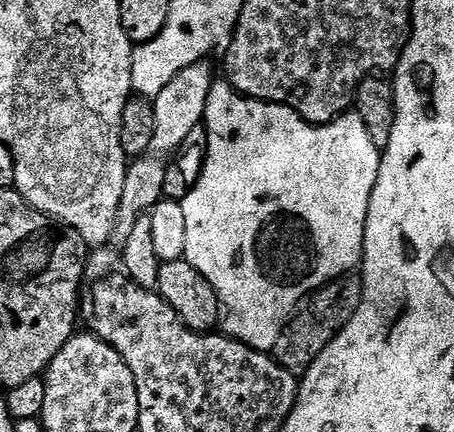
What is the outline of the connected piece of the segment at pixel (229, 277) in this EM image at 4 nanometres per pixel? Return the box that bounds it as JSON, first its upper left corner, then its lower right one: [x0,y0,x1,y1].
[181,82,382,353]

